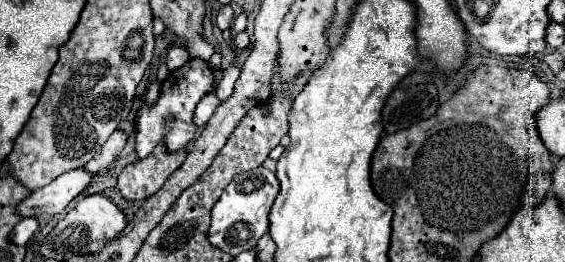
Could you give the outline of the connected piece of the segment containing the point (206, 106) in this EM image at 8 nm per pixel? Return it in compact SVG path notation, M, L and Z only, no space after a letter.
M210 92L210 94L206 94L200 100L200 104L196 106L196 112L194 112L194 124L196 124L196 128L202 128L212 118L212 114L214 114L214 110L216 110L218 104L220 104L220 100L216 98L216 92Z

